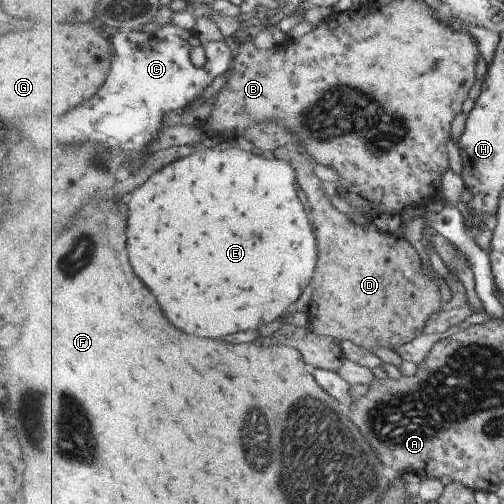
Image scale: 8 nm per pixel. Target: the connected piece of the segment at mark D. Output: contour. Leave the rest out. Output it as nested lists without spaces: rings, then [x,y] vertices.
[[[294,145],[279,147],[271,151],[274,158],[290,162],[296,169],[302,194],[309,200],[309,207],[313,212],[313,227],[317,228],[317,250],[319,250],[319,262],[317,262],[317,280],[311,280],[312,293],[307,308],[307,316],[311,328],[320,335],[333,337],[334,340],[350,341],[373,353],[390,354],[398,345],[403,346],[415,340],[421,332],[424,332],[425,324],[429,316],[433,316],[441,306],[441,288],[439,284],[425,274],[421,254],[416,247],[407,242],[397,233],[380,232],[377,229],[365,230],[363,226],[351,222],[347,214],[339,212],[325,190],[321,188],[321,182],[315,176],[316,162],[310,154]]]

